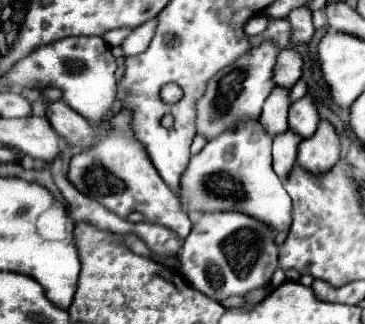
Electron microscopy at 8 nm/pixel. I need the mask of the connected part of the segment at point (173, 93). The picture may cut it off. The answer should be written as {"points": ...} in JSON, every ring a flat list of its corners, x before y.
{"points":[[168,84,168,86,164,86,160,94,162,94,162,100,168,102,168,104,174,104,174,102,180,100,180,96,182,96,182,92,180,92,180,88,178,88,176,84]]}

